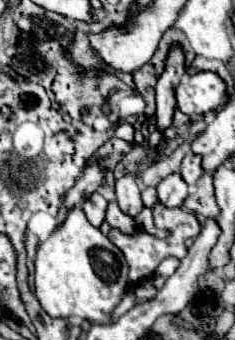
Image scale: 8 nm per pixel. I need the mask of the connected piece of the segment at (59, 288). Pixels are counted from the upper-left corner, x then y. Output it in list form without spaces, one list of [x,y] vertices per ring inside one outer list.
[[[80,206],[72,208],[66,222],[58,226],[46,242],[38,246],[36,254],[36,298],[40,300],[42,308],[52,318],[84,318],[92,324],[110,324],[112,312],[120,304],[120,300],[128,294],[128,266],[124,254],[98,230],[94,228]]]

